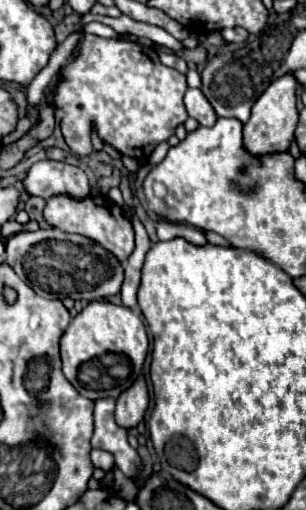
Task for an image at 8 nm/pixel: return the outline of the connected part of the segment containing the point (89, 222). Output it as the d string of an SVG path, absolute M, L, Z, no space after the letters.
M55 196L51 200L47 200L47 206L45 206L45 220L63 230L63 232L75 232L75 234L83 234L95 242L99 242L103 248L107 248L109 252L113 252L119 260L127 260L129 254L133 252L135 248L135 242L133 242L133 226L131 222L123 216L123 210L115 204L109 202L107 206L107 200L101 196L101 202L95 204L93 198L85 198L85 200L73 200L69 196Z

